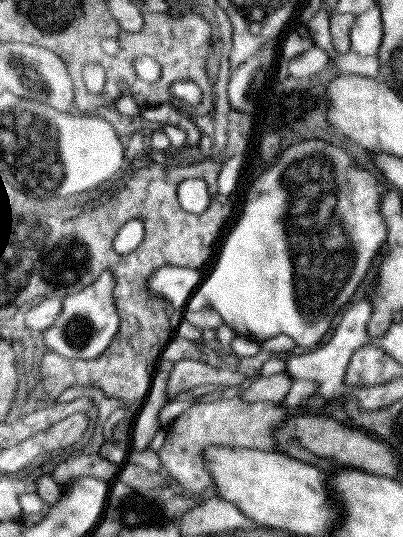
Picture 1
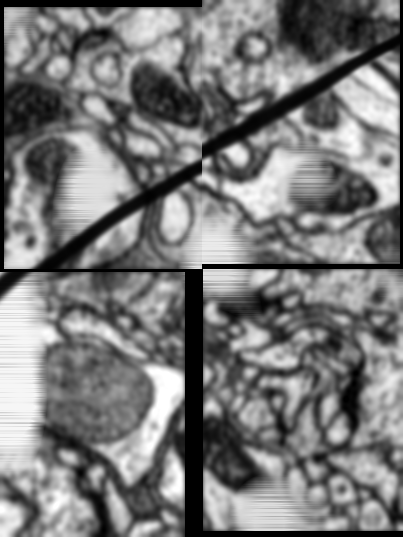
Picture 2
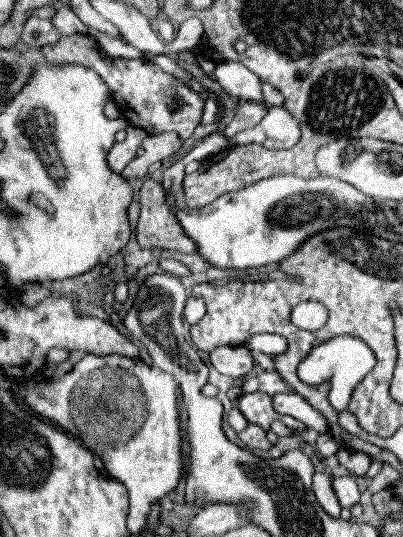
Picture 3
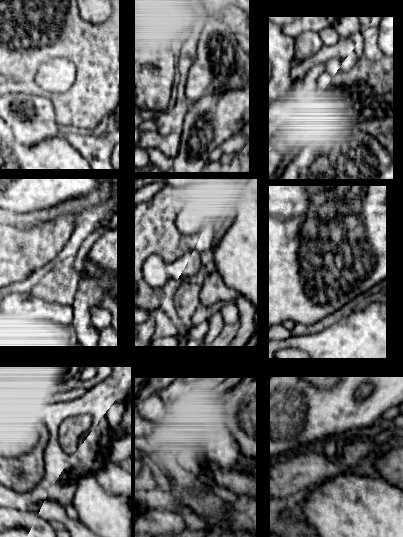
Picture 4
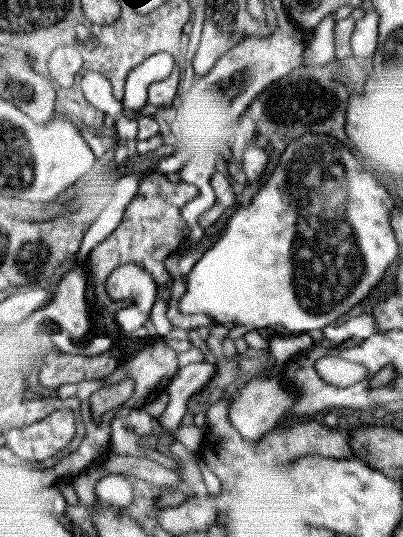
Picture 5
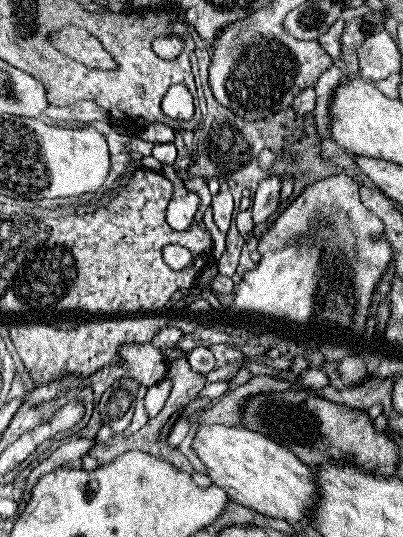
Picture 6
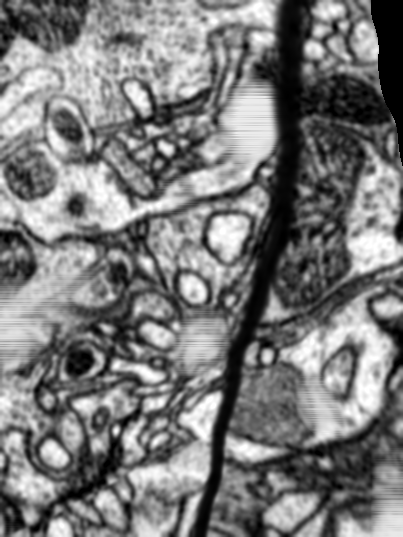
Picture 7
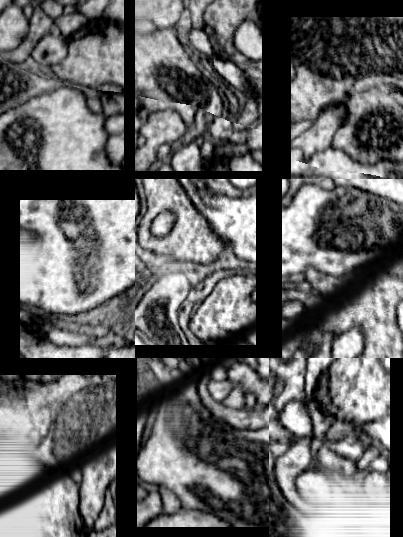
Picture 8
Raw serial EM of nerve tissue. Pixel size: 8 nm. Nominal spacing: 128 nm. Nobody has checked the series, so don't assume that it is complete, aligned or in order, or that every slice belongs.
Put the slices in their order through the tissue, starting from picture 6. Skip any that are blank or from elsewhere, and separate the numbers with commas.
6, 1, 5, 4, 7, 2, 8, 3

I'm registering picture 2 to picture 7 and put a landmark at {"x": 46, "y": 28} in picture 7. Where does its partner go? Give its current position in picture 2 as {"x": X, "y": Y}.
{"x": 354, "y": 35}

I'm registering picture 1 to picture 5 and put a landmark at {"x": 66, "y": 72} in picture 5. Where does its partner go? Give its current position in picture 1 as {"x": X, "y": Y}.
{"x": 95, "y": 78}

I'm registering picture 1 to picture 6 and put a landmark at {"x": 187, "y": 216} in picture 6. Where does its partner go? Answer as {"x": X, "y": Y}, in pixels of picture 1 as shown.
{"x": 201, "y": 193}

